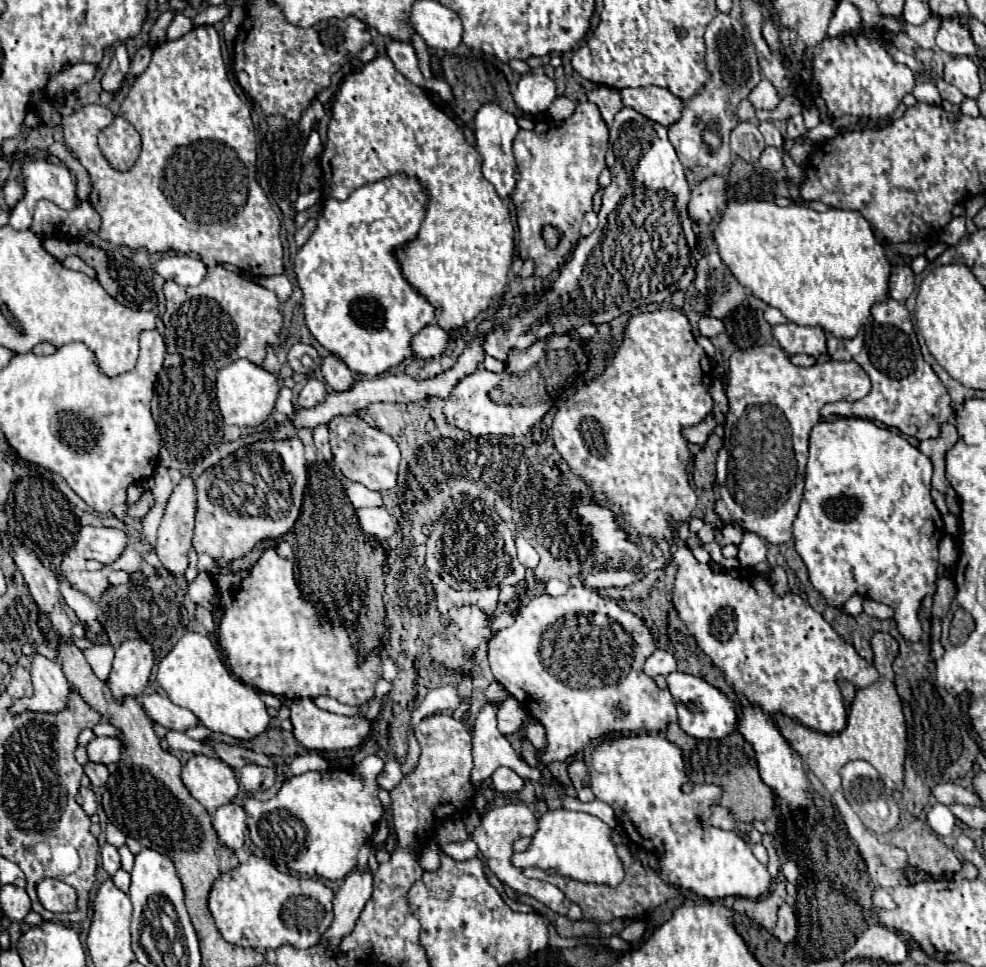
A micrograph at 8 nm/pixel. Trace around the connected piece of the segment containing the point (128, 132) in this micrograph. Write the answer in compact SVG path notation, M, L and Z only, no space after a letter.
M115 118L115 122L99 134L99 148L113 168L127 172L141 152L141 134L125 118Z

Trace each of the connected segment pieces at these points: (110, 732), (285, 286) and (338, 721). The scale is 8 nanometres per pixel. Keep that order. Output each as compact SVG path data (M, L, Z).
M103 718L92 730L96 736L117 737L120 734L119 730L107 722L105 718Z
M263 276L259 278L259 284L273 290L281 302L285 302L291 296L291 282L287 280L287 276Z
M299 698L291 702L291 724L293 724L293 736L297 744L305 750L315 750L315 752L355 748L365 740L371 726L371 722L361 716L337 716L337 714L319 710L309 698Z

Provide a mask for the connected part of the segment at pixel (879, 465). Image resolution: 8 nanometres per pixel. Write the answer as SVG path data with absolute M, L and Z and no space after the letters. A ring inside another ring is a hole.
M837 418L837 420L823 420L819 422L809 436L809 460L807 460L807 472L805 472L805 494L801 500L801 508L799 514L793 522L793 540L795 540L795 550L797 554L803 558L805 568L809 572L809 580L813 584L813 588L827 600L827 604L831 608L841 608L853 594L859 594L863 598L869 600L877 600L881 604L889 604L895 612L893 620L897 622L897 630L901 632L901 636L905 636L905 640L909 642L917 642L923 634L921 630L921 622L919 622L919 608L921 608L921 600L927 594L935 592L935 582L937 582L937 544L945 534L943 528L943 520L939 510L935 508L933 500L931 500L931 460L927 456L923 456L915 446L911 446L903 436L881 428L869 420L863 418Z

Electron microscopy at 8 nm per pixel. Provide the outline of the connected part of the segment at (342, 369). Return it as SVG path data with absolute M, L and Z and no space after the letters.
M327 356L323 358L321 364L321 374L327 382L327 386L333 392L347 392L353 386L353 378L351 378L351 370L335 356Z

